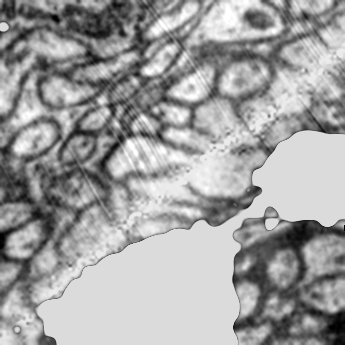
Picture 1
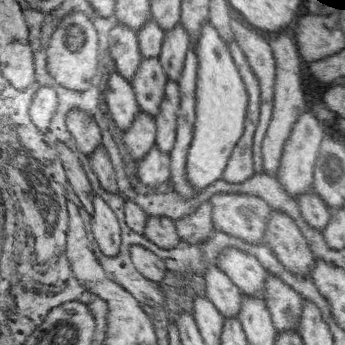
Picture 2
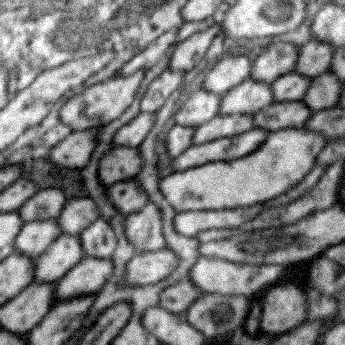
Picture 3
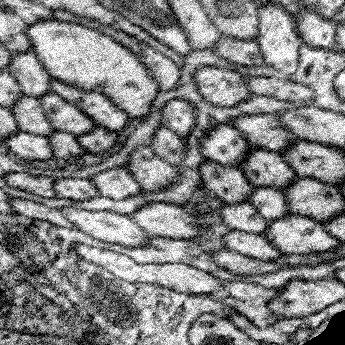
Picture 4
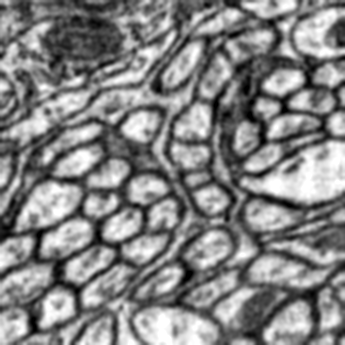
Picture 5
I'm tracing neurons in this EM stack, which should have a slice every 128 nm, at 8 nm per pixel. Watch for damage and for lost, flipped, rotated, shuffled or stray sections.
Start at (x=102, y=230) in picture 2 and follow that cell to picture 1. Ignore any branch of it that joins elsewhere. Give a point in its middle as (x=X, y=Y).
(x=62, y=92)

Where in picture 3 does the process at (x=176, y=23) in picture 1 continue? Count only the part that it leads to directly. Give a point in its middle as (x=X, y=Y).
(x=199, y=9)

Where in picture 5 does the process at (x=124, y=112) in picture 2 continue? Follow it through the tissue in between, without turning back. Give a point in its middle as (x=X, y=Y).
(x=283, y=82)

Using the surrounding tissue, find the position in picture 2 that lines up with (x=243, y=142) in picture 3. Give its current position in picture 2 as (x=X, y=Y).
(x=180, y=77)

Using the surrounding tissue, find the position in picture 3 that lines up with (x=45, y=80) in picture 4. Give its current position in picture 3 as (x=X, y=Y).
(x=286, y=114)

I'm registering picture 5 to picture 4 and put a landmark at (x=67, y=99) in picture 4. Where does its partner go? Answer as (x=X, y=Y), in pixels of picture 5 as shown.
(x=286, y=148)

